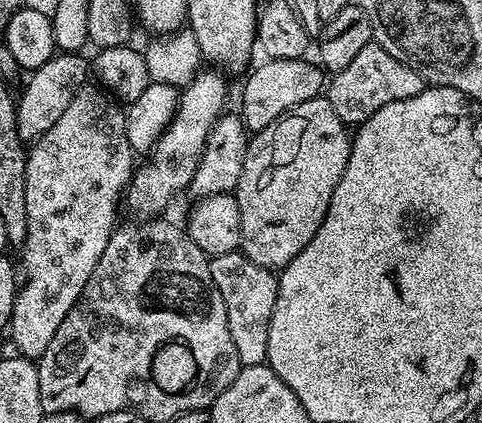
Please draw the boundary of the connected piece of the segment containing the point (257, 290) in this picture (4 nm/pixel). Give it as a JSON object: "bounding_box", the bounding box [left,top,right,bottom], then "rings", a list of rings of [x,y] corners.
{"bounding_box":[210,250,278,366],"rings":[[[240,250],[223,252],[210,257],[211,280],[223,296],[223,308],[227,308],[227,328],[231,328],[231,341],[239,352],[242,366],[259,366],[267,359],[267,332],[271,332],[271,312],[275,312],[278,275],[274,271],[255,264]]]}

